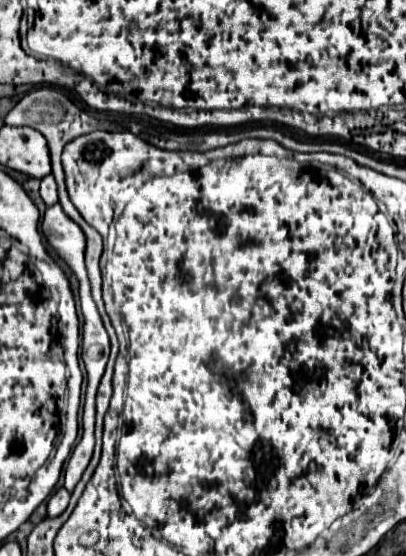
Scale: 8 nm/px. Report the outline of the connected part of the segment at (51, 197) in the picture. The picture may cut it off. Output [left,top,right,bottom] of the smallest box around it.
[40,174,58,206]

